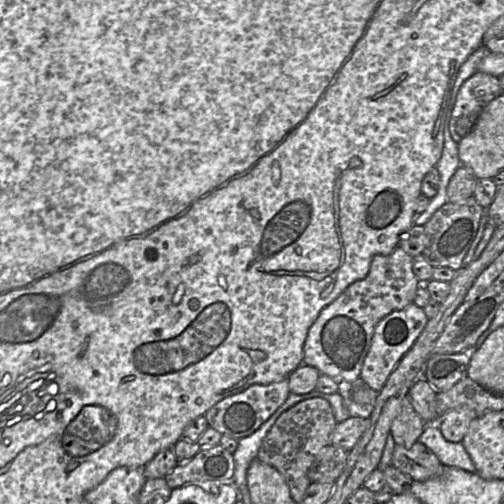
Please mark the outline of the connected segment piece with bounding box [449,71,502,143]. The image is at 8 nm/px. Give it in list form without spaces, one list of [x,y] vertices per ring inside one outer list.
[[[477,71],[460,87],[450,120],[450,133],[459,143],[474,127],[483,108],[501,95],[499,77]]]

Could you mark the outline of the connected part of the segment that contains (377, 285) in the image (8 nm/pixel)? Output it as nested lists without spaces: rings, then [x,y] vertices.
[[[400,246],[389,255],[376,254],[371,260],[367,276],[350,284],[320,311],[305,339],[303,363],[343,386],[358,384],[375,326],[390,312],[413,303],[420,285],[413,272],[413,257]]]

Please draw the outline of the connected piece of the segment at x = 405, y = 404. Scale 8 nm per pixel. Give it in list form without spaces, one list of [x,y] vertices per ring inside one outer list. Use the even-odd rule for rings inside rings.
[[[409,396],[402,402],[400,414],[393,420],[390,433],[396,445],[410,448],[422,435],[427,423],[413,407]]]

